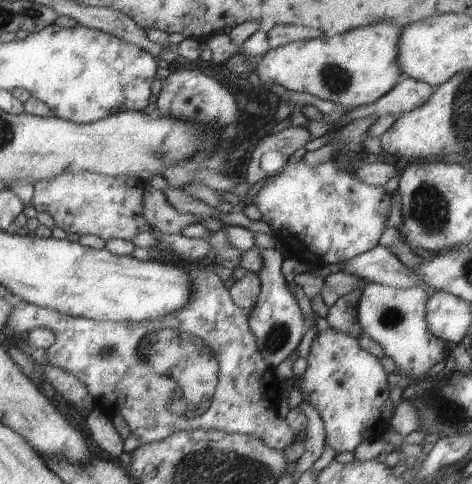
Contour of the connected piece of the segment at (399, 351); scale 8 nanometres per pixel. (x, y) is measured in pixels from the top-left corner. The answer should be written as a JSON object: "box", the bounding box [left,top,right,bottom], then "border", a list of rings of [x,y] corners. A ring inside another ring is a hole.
{"box":[358,283,452,381],"border":[[[368,283],[362,291],[360,299],[358,322],[366,336],[370,336],[383,348],[399,373],[416,381],[426,378],[430,369],[444,360],[446,350],[452,345],[430,332],[426,322],[426,302],[430,298],[430,289],[424,288],[394,288],[380,283]]]}

